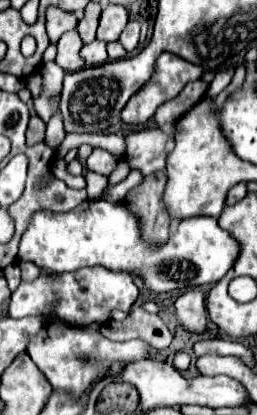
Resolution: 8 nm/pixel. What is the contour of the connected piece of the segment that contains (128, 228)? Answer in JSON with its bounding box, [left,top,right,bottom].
[19,200,239,292]

